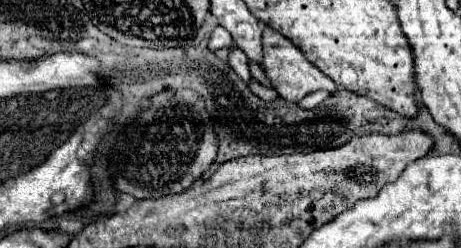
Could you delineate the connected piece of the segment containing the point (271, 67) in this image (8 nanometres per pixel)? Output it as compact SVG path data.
M271 28L263 30L263 62L261 62L261 68L267 72L269 80L273 82L273 88L279 92L279 96L289 100L289 102L299 102L315 90L327 90L329 94L337 92L337 86L331 78L327 78L317 66L313 66L305 58L305 54L289 38L285 38L283 34L279 34Z

